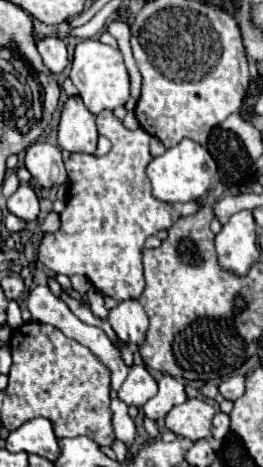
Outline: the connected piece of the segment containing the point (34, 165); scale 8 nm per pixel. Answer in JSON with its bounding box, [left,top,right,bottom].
[25,142,67,188]

